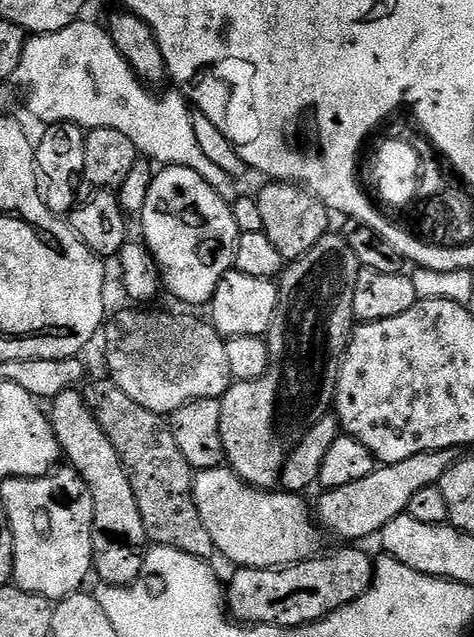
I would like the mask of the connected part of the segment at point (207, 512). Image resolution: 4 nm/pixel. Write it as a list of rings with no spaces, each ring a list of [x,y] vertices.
[[[226,466],[210,468],[204,472],[196,471],[191,482],[191,493],[197,514],[201,514],[201,522],[205,522],[209,538],[213,538],[216,553],[232,560],[239,568],[288,568],[290,564],[312,559],[320,551],[321,532],[313,519],[312,509],[309,504],[307,508],[302,495],[282,490],[251,488]]]

